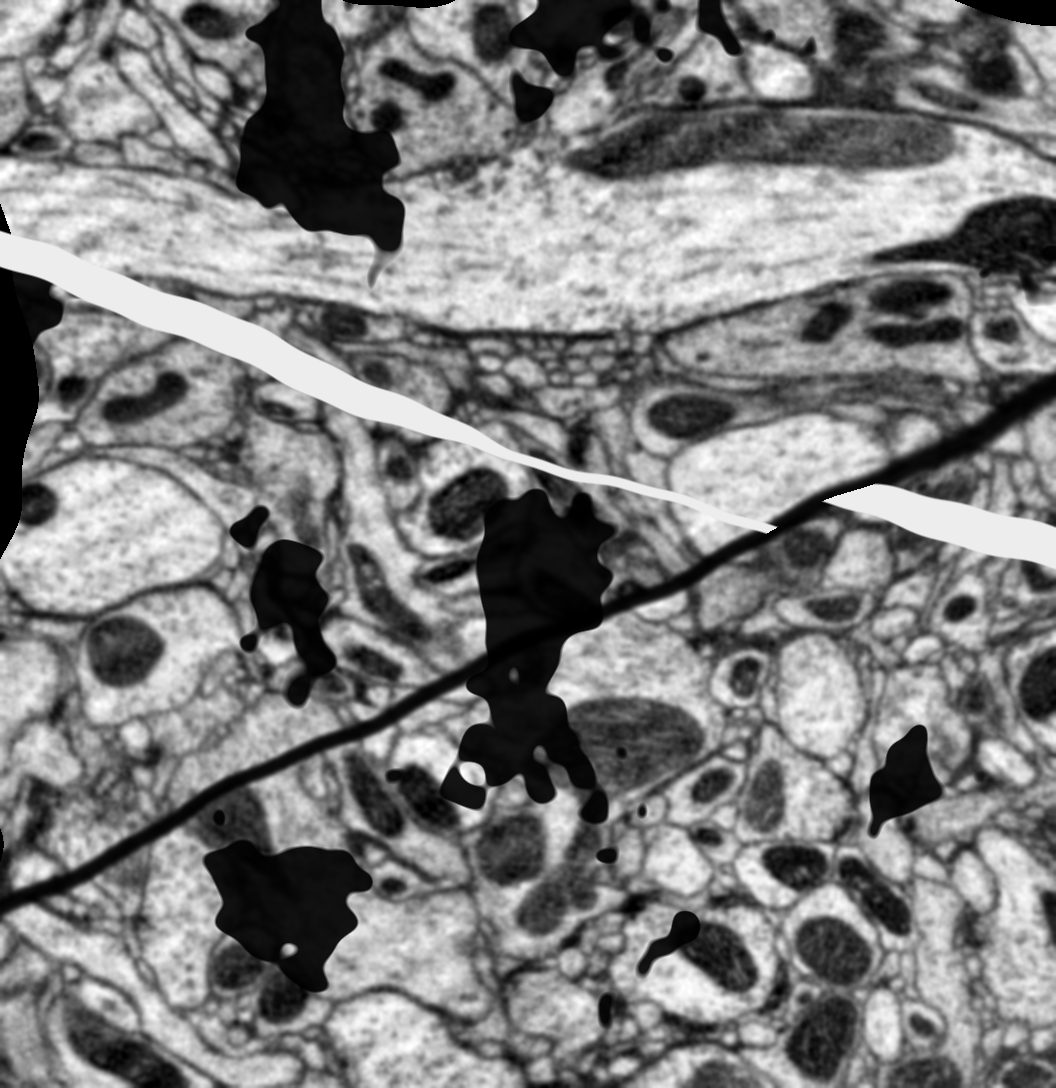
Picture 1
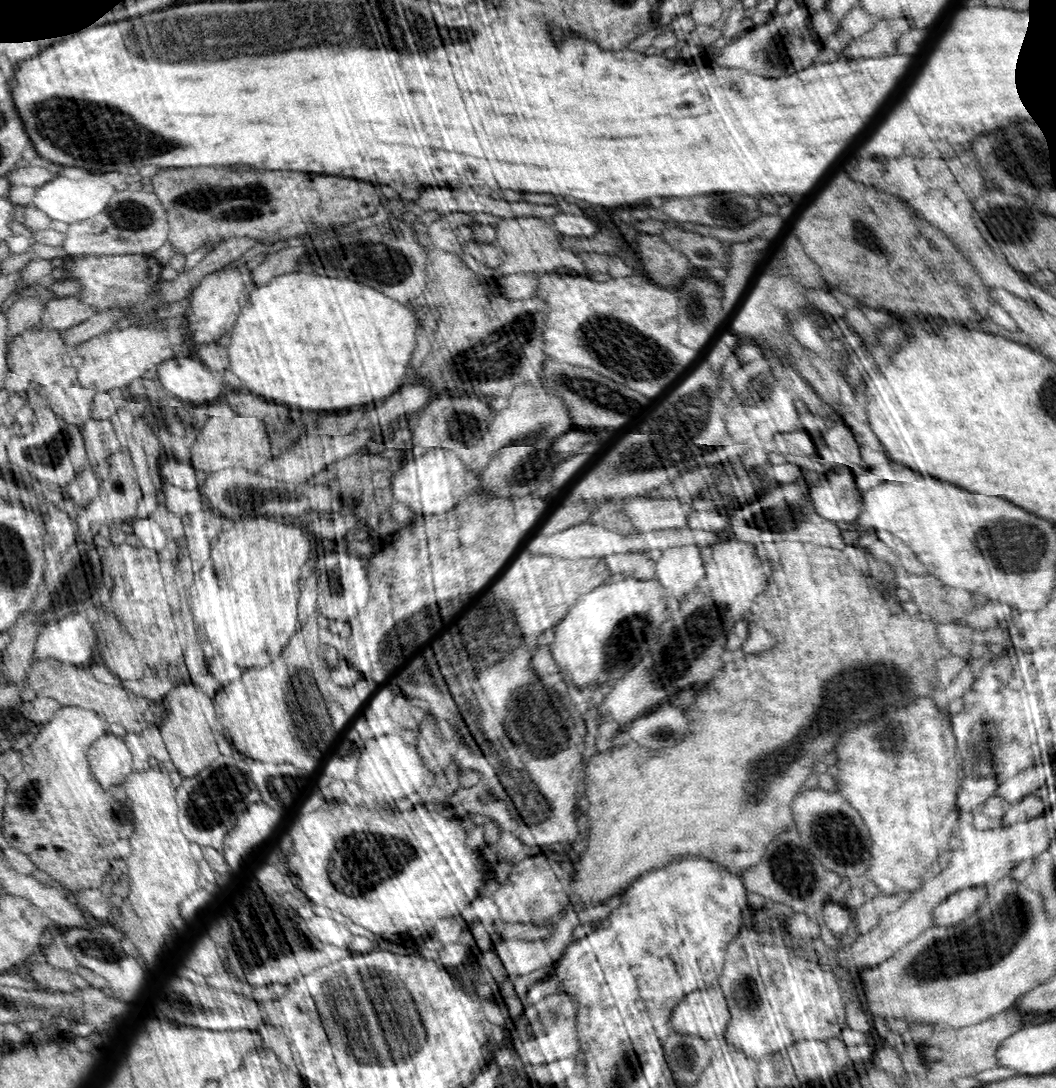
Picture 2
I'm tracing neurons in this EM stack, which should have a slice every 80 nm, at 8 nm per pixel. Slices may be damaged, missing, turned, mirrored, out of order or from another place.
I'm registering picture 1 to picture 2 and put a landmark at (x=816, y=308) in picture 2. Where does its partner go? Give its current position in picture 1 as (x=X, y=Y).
(x=248, y=450)

